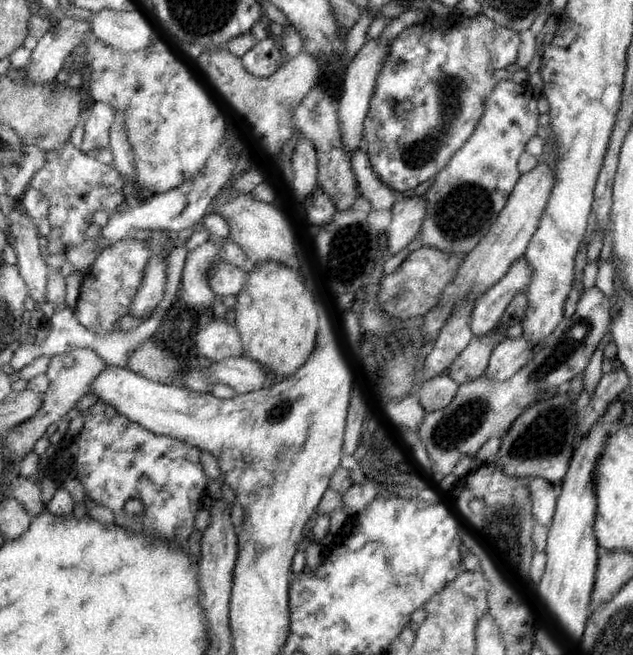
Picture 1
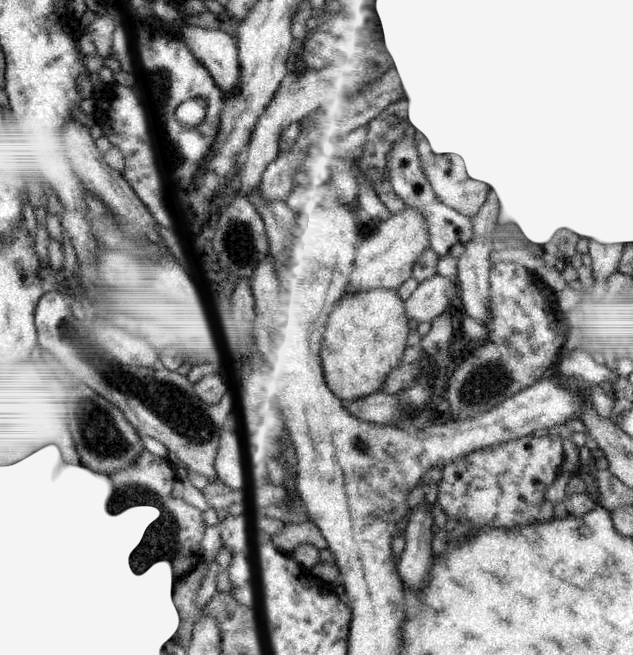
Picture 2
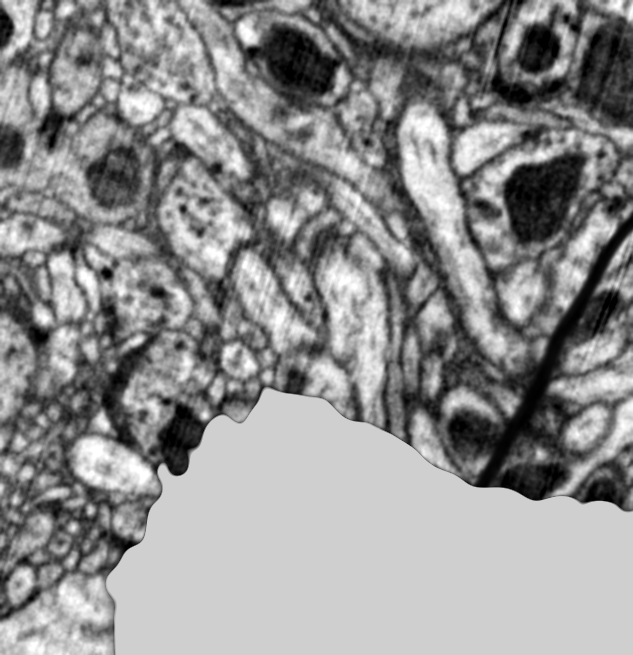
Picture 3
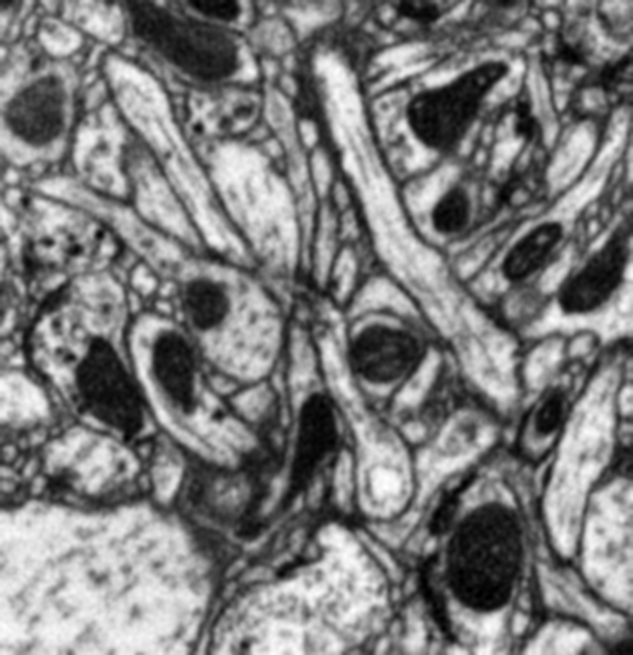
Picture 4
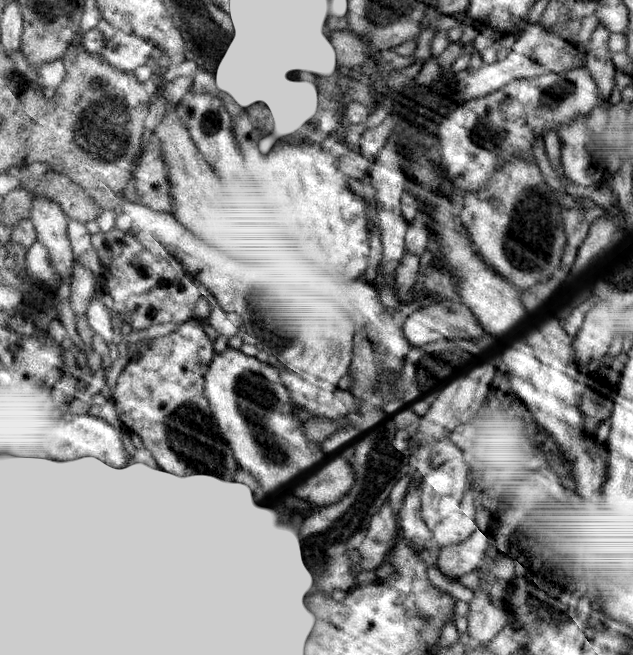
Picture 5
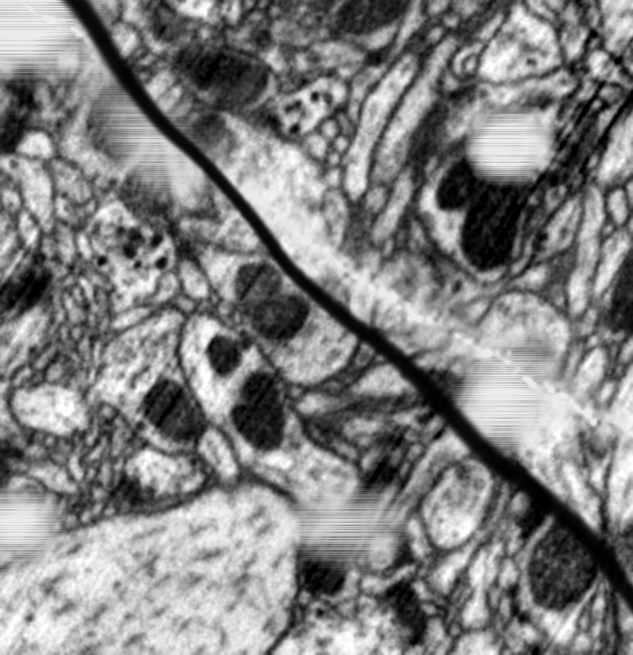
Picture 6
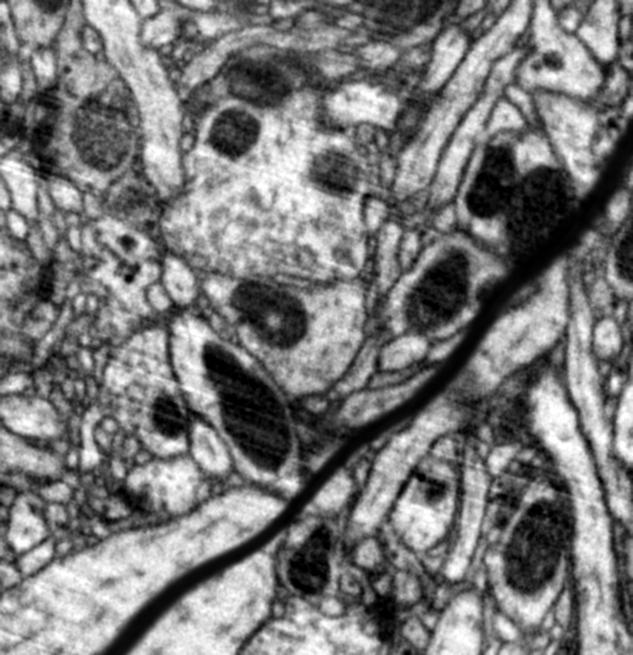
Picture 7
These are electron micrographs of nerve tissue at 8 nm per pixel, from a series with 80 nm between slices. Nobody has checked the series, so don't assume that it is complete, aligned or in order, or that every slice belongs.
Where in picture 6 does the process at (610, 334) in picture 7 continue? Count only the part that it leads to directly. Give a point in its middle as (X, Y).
(590, 373)

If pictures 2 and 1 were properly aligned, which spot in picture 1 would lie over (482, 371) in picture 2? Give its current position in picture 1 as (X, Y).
(160, 348)

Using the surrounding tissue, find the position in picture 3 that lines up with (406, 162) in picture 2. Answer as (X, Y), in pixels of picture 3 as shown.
(273, 232)

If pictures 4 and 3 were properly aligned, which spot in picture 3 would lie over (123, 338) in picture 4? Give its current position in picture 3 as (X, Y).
(210, 406)

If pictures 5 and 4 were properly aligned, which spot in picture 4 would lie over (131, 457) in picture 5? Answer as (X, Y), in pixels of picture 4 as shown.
(44, 407)

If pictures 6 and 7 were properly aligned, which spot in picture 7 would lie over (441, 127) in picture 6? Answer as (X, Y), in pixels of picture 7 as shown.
(473, 136)

